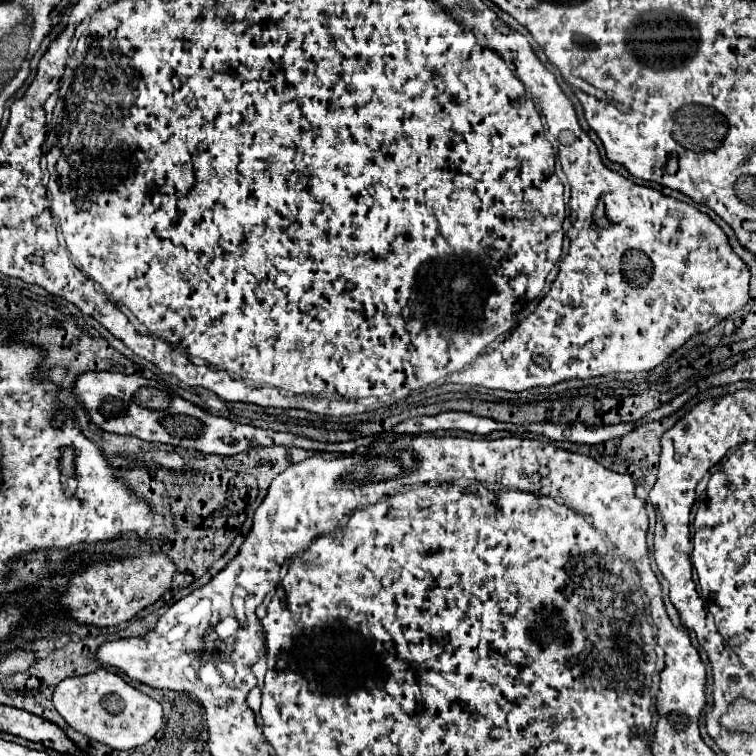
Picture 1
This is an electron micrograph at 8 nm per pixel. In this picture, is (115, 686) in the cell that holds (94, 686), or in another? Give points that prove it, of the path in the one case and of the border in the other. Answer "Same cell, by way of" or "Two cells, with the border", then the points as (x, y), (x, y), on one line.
Same cell, by way of (93, 684)

